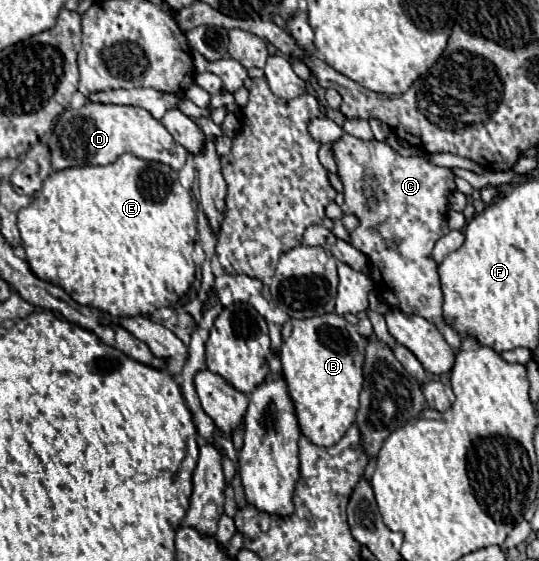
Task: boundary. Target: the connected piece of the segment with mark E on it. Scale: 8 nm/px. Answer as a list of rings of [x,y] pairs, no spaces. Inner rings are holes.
[[[123,154],[113,164],[107,164],[107,166],[73,166],[59,172],[51,172],[47,180],[43,182],[39,196],[33,198],[33,202],[27,208],[19,210],[19,232],[23,238],[23,248],[27,254],[29,268],[33,270],[35,276],[61,286],[75,302],[97,308],[109,316],[149,316],[161,306],[175,304],[191,288],[195,280],[195,264],[191,256],[193,256],[195,238],[197,238],[197,214],[193,208],[191,190],[179,184],[177,172],[171,166],[161,162],[147,162],[133,154]]]

